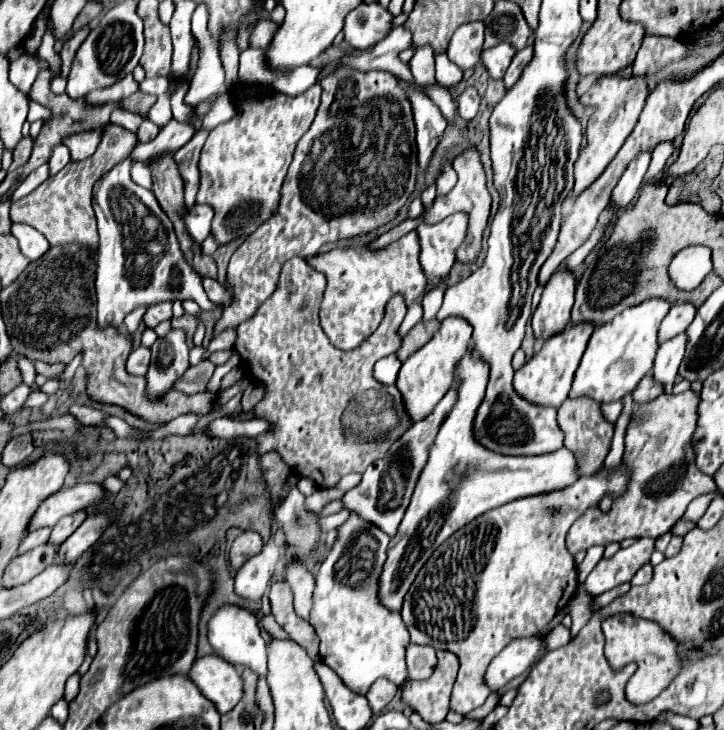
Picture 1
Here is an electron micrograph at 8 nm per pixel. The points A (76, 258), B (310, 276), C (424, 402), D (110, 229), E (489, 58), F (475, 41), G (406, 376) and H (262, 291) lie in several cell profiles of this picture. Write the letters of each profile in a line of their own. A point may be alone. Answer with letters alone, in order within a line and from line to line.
A
B
C G
D
E
F
H

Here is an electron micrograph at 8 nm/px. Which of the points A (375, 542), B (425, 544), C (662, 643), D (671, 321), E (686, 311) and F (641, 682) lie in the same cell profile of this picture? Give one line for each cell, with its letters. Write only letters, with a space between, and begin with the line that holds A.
A
B
C F
D E

